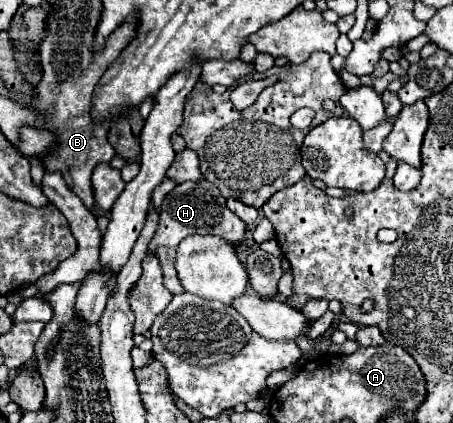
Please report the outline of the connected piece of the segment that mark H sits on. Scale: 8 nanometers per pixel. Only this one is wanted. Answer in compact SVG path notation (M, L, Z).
M200 179L198 183L180 183L176 185L162 203L160 209L160 219L158 219L158 229L150 241L148 253L156 253L158 247L178 247L180 241L188 235L216 235L228 243L242 241L246 233L246 223L236 217L232 211L226 207L226 199L220 195L220 191L208 183L206 179Z

